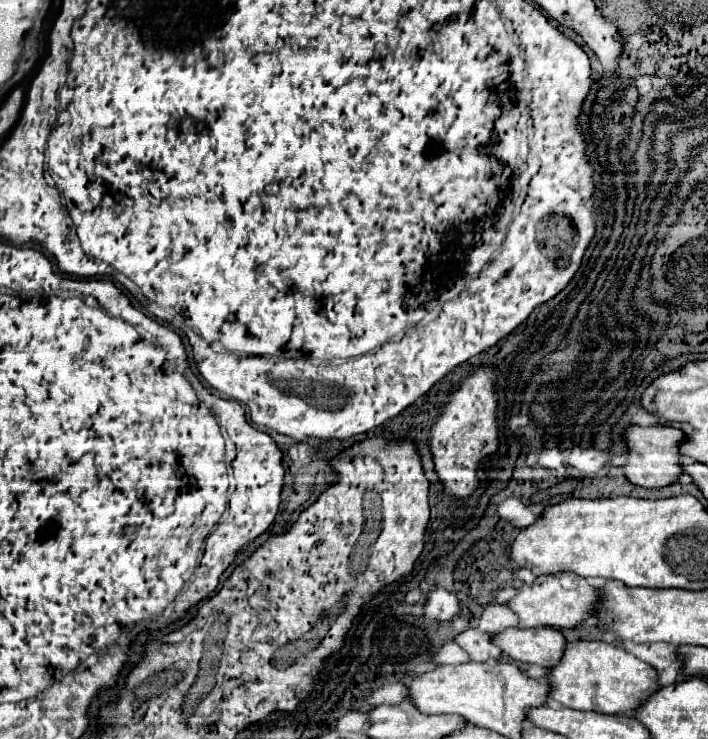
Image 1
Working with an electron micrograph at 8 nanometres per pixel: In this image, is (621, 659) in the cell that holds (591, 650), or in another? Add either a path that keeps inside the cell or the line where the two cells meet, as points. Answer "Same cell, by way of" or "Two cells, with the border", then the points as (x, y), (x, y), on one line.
Same cell, by way of (609, 654)

